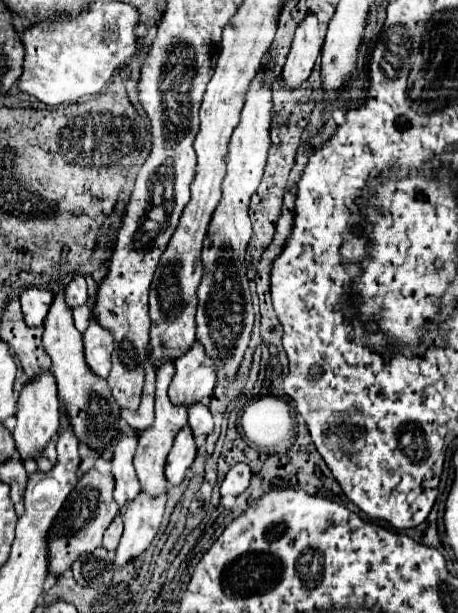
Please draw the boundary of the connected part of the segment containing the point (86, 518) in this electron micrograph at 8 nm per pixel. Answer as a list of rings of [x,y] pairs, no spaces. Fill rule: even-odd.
[[[90,469],[84,477],[80,477],[76,489],[68,495],[60,515],[56,515],[56,523],[48,535],[48,575],[60,579],[82,553],[94,551],[102,545],[102,535],[112,519],[118,515],[118,505],[112,497],[114,479],[112,475],[102,475],[96,469]]]

